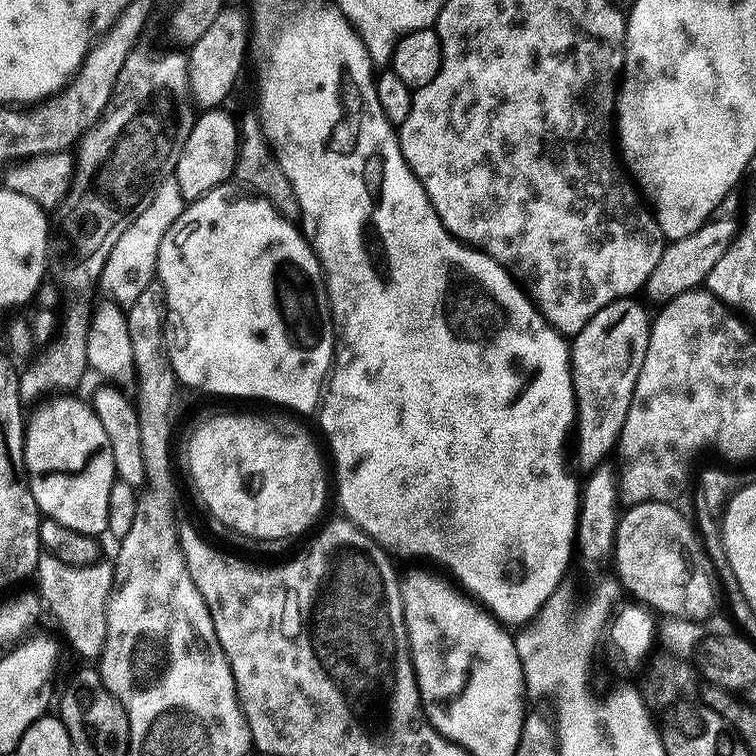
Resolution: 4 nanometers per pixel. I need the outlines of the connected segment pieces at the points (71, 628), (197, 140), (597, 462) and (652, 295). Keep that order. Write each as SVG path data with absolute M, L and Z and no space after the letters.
M44 554L40 557L34 577L34 583L40 587L38 596L43 607L52 611L53 618L64 630L71 646L88 662L99 657L106 642L106 606L112 593L113 565L104 563L97 562L90 568L79 568Z
M204 110L192 121L190 138L186 138L186 146L182 146L174 173L176 181L182 186L185 201L197 194L206 194L212 188L221 187L225 183L224 179L235 173L242 132L239 127L236 129L231 114L224 111Z
M625 298L602 306L571 341L572 389L576 395L574 440L576 436L576 460L584 474L595 472L611 452L613 455L626 422L648 345L650 312L648 316L649 309L641 304L636 298Z
M717 217L709 220L692 234L688 234L686 238L678 238L665 243L662 258L658 258L658 264L654 266L654 270L646 283L646 293L648 292L649 300L647 303L663 306L678 294L699 287L707 279L715 263L718 262L719 258L722 258L732 244L737 231L737 221Z

